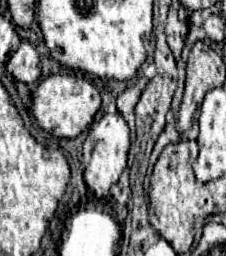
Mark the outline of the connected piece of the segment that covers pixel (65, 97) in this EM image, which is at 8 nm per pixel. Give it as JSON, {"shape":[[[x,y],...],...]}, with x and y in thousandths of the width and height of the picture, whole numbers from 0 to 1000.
{"shape":[[[226,293],[164,332],[137,426],[155,473],[190,512],[261,543],[323,543],[412,480],[412,457],[438,434],[438,418],[447,418],[447,371],[403,316],[314,293]]]}

